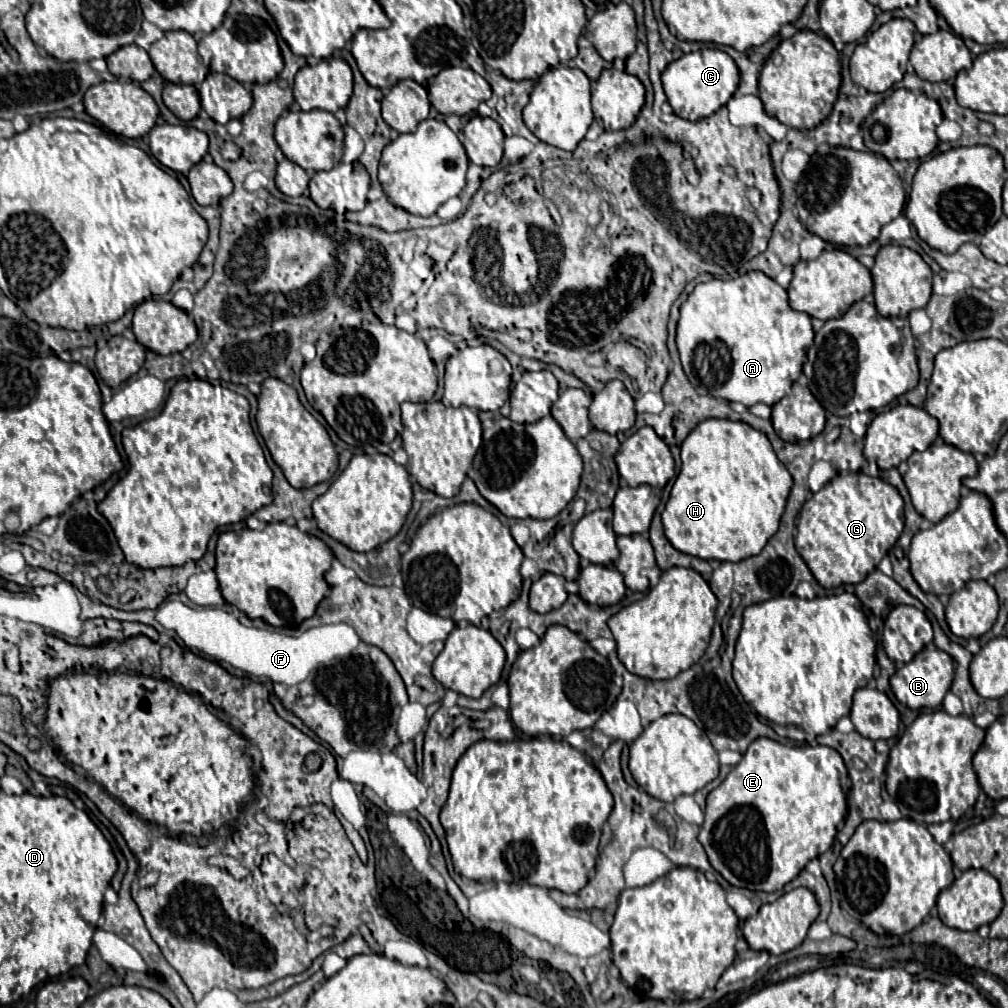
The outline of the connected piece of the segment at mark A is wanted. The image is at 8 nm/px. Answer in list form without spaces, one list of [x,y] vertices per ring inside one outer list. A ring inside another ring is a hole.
[[[749,271],[729,281],[713,279],[707,283],[699,283],[681,305],[677,347],[685,375],[695,387],[703,387],[709,395],[727,401],[739,401],[745,407],[753,407],[755,403],[773,405],[781,401],[801,375],[803,363],[807,361],[807,349],[811,345],[811,317],[807,313],[791,309],[787,291],[761,271]]]

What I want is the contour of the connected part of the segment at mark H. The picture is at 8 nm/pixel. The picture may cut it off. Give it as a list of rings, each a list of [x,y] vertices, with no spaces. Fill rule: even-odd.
[[[705,419],[683,441],[681,461],[681,471],[661,514],[664,534],[669,543],[681,553],[705,561],[717,559],[739,563],[759,555],[767,541],[777,533],[787,497],[793,487],[793,477],[777,459],[767,435],[759,433],[759,429],[751,429],[751,425],[743,421]]]

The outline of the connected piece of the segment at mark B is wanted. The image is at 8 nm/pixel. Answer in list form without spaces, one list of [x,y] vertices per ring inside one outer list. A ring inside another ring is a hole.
[[[931,645],[931,647],[925,647],[921,653],[917,653],[911,663],[905,663],[895,673],[895,677],[891,677],[891,689],[899,699],[899,703],[907,705],[909,709],[937,709],[941,707],[945,693],[951,689],[953,673],[955,673],[955,663],[951,655]]]

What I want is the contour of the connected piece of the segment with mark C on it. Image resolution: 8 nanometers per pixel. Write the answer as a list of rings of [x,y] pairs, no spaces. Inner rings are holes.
[[[705,47],[701,51],[687,53],[677,61],[669,63],[661,75],[661,81],[667,101],[673,107],[675,115],[689,121],[697,121],[703,117],[711,117],[711,113],[715,113],[731,99],[739,85],[739,69],[727,53]]]

